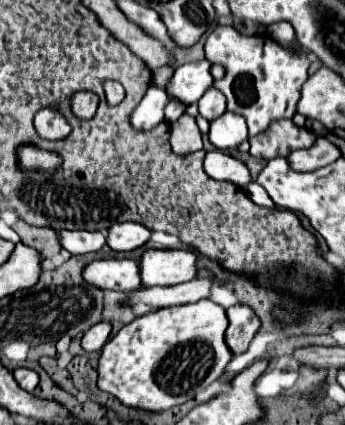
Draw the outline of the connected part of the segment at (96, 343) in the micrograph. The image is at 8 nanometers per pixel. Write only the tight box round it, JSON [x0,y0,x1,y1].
[81,322,113,352]

